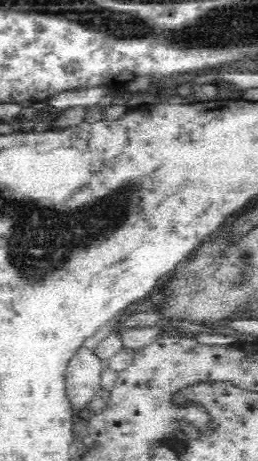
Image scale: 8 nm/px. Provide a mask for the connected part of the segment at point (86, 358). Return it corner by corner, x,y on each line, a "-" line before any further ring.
81,347
69,363
66,395
73,409
85,410
101,387
103,361
92,351

